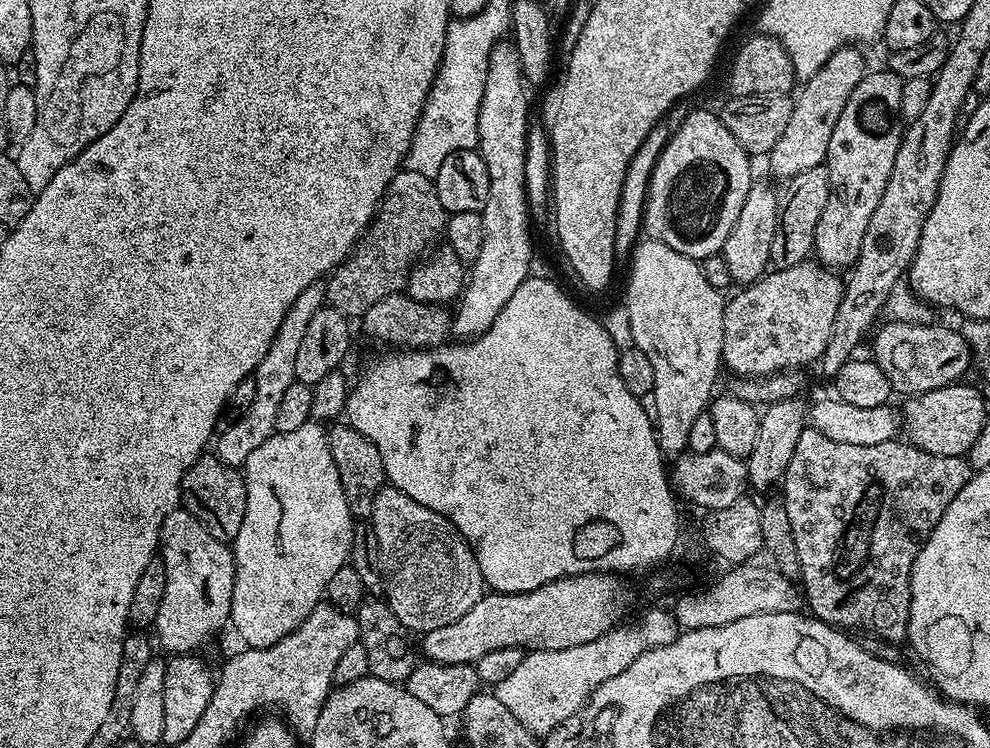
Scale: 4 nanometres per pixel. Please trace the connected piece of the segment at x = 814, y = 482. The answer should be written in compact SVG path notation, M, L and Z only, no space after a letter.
M810 426L805 427L798 438L798 446L794 446L794 458L790 458L790 466L786 466L786 474L782 481L782 497L785 502L787 517L790 518L791 529L794 532L794 543L798 550L798 562L800 563L800 577L804 582L802 586L803 599L806 601L807 607L810 609L811 615L822 623L841 630L852 630L848 628L865 628L869 637L887 641L889 644L899 645L901 641L908 635L908 615L910 614L910 578L912 577L912 567L914 566L914 558L918 558L921 546L928 540L928 536L934 530L934 526L938 526L938 518L942 518L942 514L946 510L946 506L950 506L950 502L954 502L954 498L958 494L958 490L962 490L962 486L966 486L966 482L972 477L973 469L968 465L967 459L962 456L943 456L942 454L926 454L926 450L915 448L913 444L905 442L903 439L887 440L878 446L850 446L846 442L834 442L830 438L826 438L826 434L822 434L818 430L814 430Z

